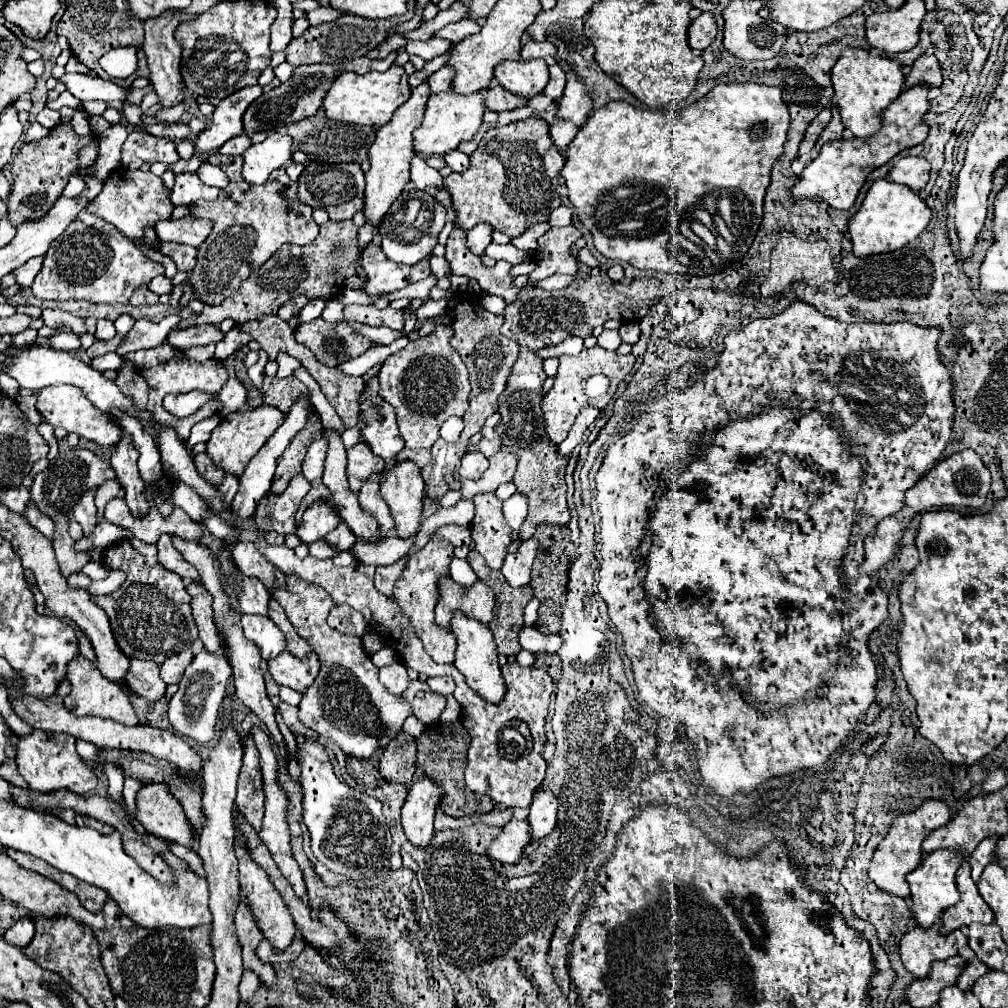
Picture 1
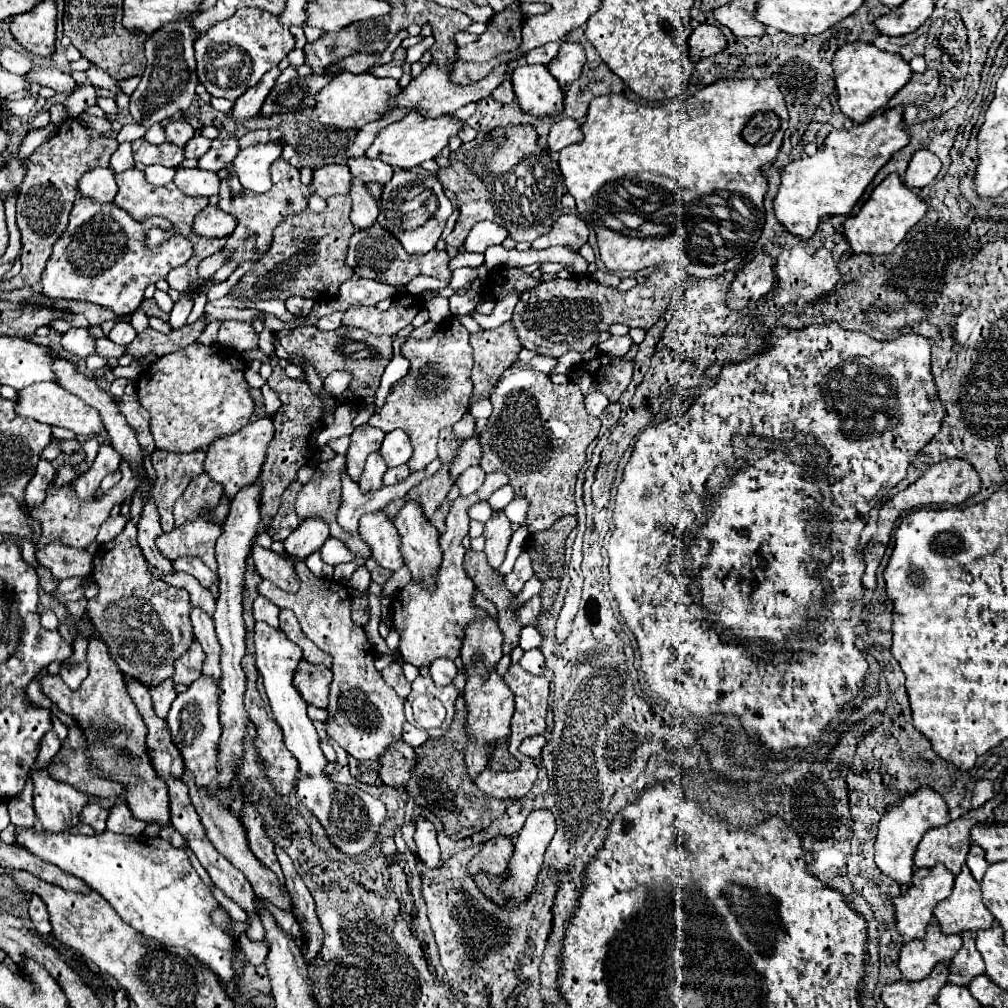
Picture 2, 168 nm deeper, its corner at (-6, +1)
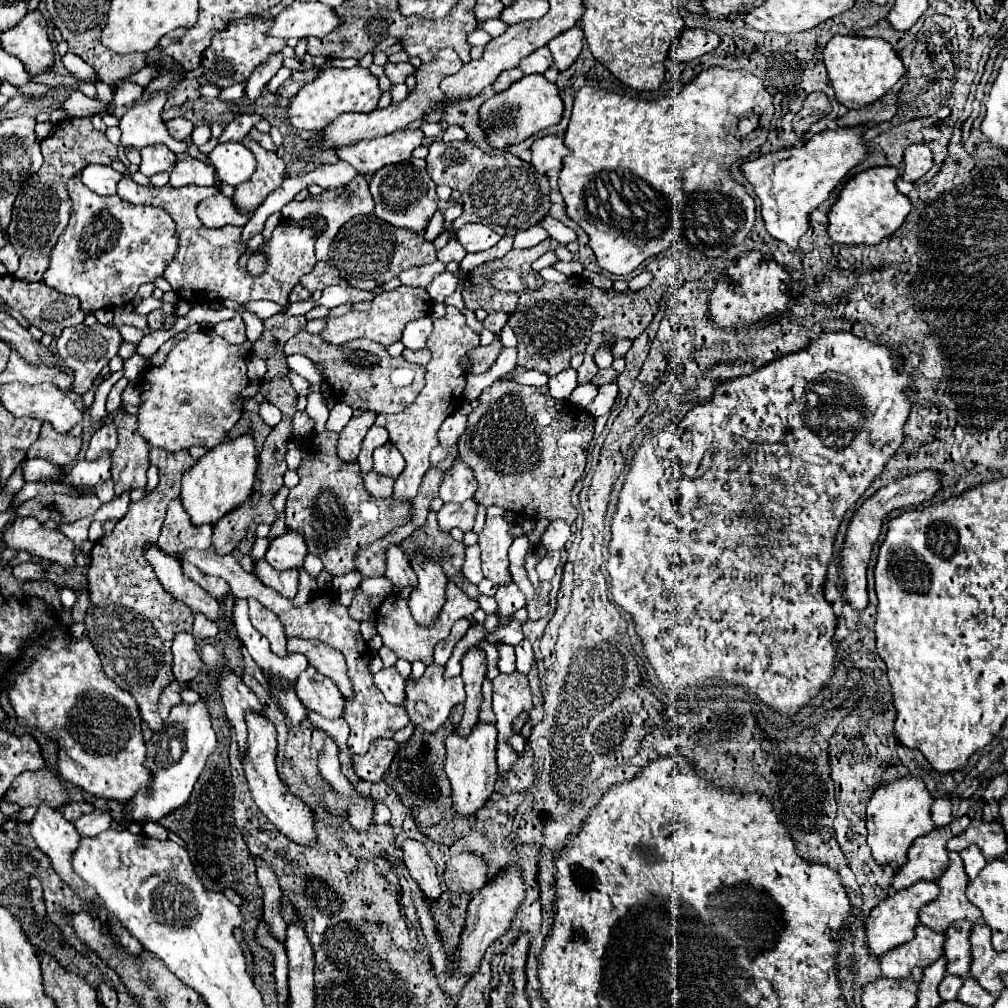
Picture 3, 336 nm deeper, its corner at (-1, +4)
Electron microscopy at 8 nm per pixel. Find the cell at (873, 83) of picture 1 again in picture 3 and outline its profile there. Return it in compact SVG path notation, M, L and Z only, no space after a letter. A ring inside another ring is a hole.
M834 36L824 48L824 64L834 86L836 100L850 110L858 110L888 94L894 84L906 74L906 66L902 64L898 52L882 38Z

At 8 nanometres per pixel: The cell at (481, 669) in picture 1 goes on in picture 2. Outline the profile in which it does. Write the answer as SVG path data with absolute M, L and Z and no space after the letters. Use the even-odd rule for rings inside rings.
M475 655L475 659L463 667L467 685L465 685L465 703L467 703L467 731L471 735L467 747L465 747L465 763L469 769L469 777L475 779L475 771L483 771L483 767L487 767L487 759L489 759L489 749L487 745L495 743L497 739L509 737L511 729L509 729L509 721L513 715L513 693L507 687L505 679L501 675L497 675L495 669L489 669L483 655Z

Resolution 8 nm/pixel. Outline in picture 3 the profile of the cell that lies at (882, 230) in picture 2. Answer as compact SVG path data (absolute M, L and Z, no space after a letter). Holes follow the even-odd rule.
M874 166L852 176L828 212L830 238L840 244L878 244L894 234L912 208L910 200L898 192L896 178L898 170L892 166Z

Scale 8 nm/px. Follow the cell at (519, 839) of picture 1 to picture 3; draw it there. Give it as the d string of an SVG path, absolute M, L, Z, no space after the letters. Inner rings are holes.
M458 854L446 862L442 878L448 890L474 894L486 882L486 864L474 854Z

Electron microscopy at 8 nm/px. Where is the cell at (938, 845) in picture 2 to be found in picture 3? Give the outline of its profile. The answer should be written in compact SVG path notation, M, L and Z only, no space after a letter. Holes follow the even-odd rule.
M948 826L936 828L914 842L908 852L908 862L894 874L890 886L894 890L908 888L920 880L938 880L948 868Z

